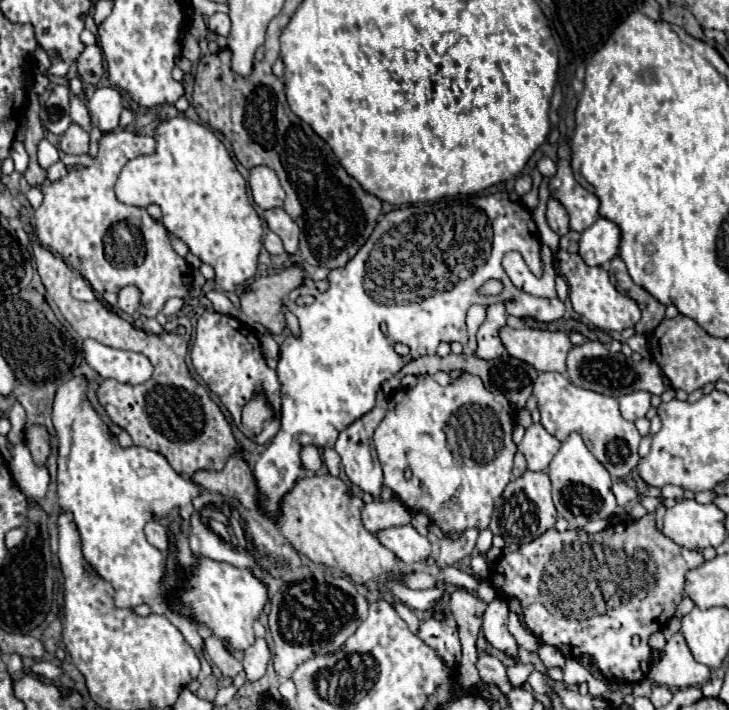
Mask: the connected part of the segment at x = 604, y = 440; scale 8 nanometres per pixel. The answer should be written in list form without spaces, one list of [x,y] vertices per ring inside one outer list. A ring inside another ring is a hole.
[[[558,372],[540,374],[534,384],[534,396],[538,398],[538,410],[542,416],[540,424],[550,434],[554,434],[558,440],[566,440],[572,432],[578,432],[586,440],[598,462],[602,462],[604,468],[610,472],[612,478],[622,480],[630,476],[630,472],[636,468],[640,460],[638,444],[642,436],[638,434],[634,422],[624,420],[620,416],[616,398],[578,388],[564,374]]]

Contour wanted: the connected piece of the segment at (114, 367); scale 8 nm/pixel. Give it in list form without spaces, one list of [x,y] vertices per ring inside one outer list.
[[[84,340],[86,362],[102,376],[122,384],[142,384],[152,376],[154,366],[144,354],[104,346],[96,340]]]

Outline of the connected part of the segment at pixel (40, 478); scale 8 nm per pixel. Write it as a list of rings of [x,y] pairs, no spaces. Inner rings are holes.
[[[16,444],[12,448],[12,464],[10,464],[12,476],[18,482],[20,490],[28,496],[30,502],[40,504],[46,496],[50,474],[46,466],[38,466],[32,460],[32,454],[26,444]]]

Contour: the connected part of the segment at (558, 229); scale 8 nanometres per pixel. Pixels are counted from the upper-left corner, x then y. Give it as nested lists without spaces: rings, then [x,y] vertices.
[[[554,198],[548,200],[546,218],[548,218],[550,228],[552,228],[558,236],[564,236],[564,234],[570,230],[570,228],[568,228],[568,212],[566,212],[564,206],[562,206],[558,200],[554,200]]]

